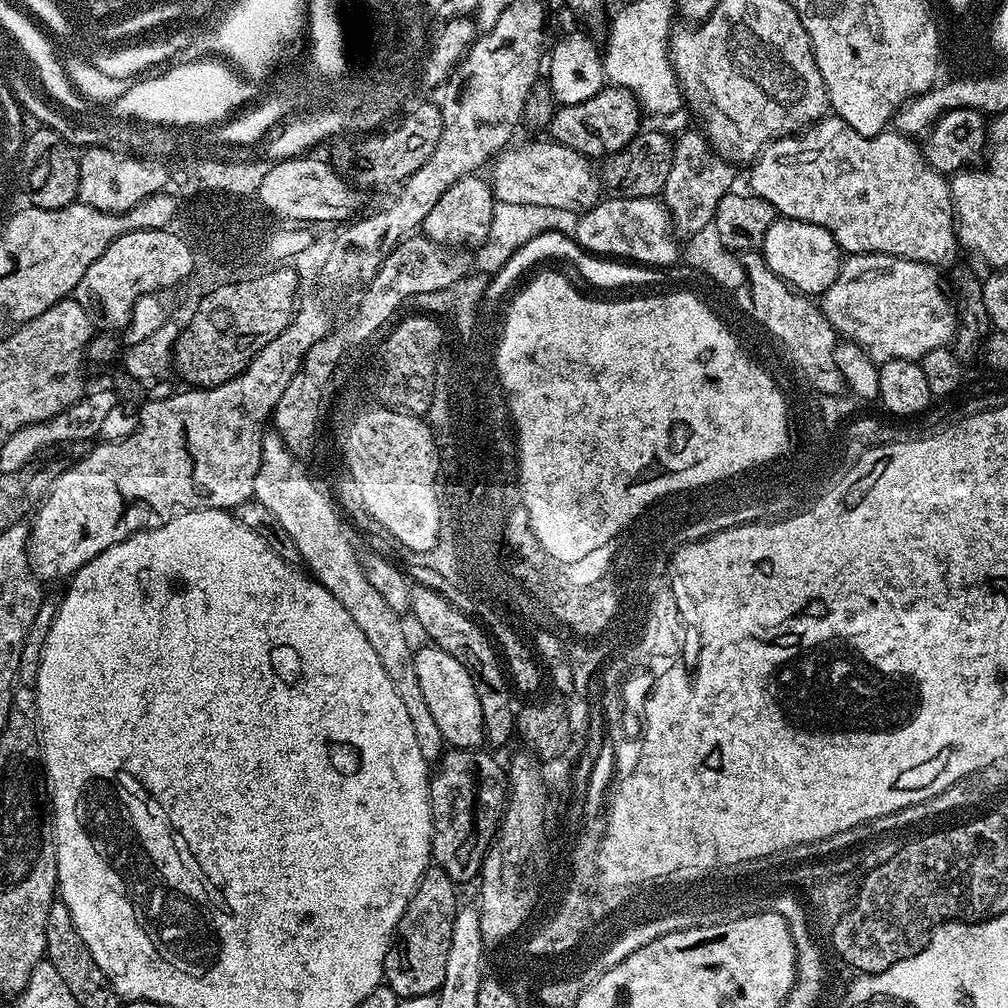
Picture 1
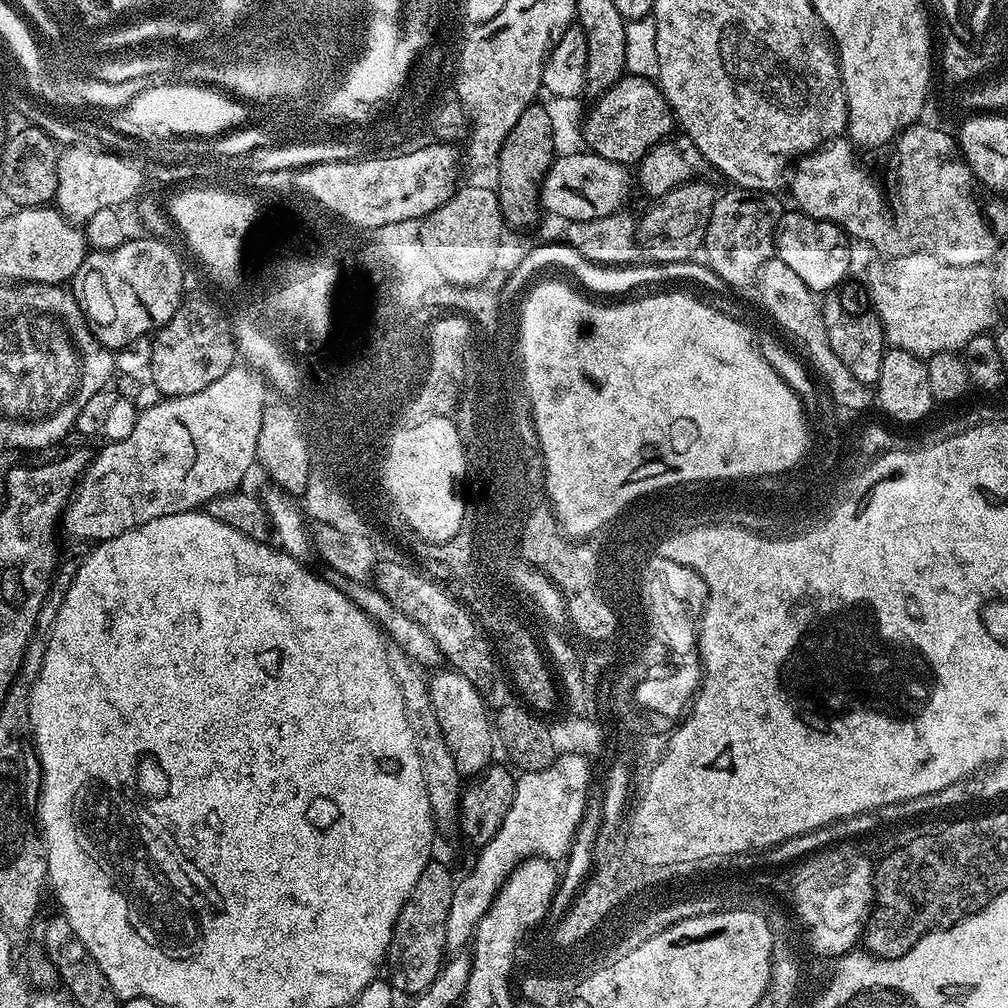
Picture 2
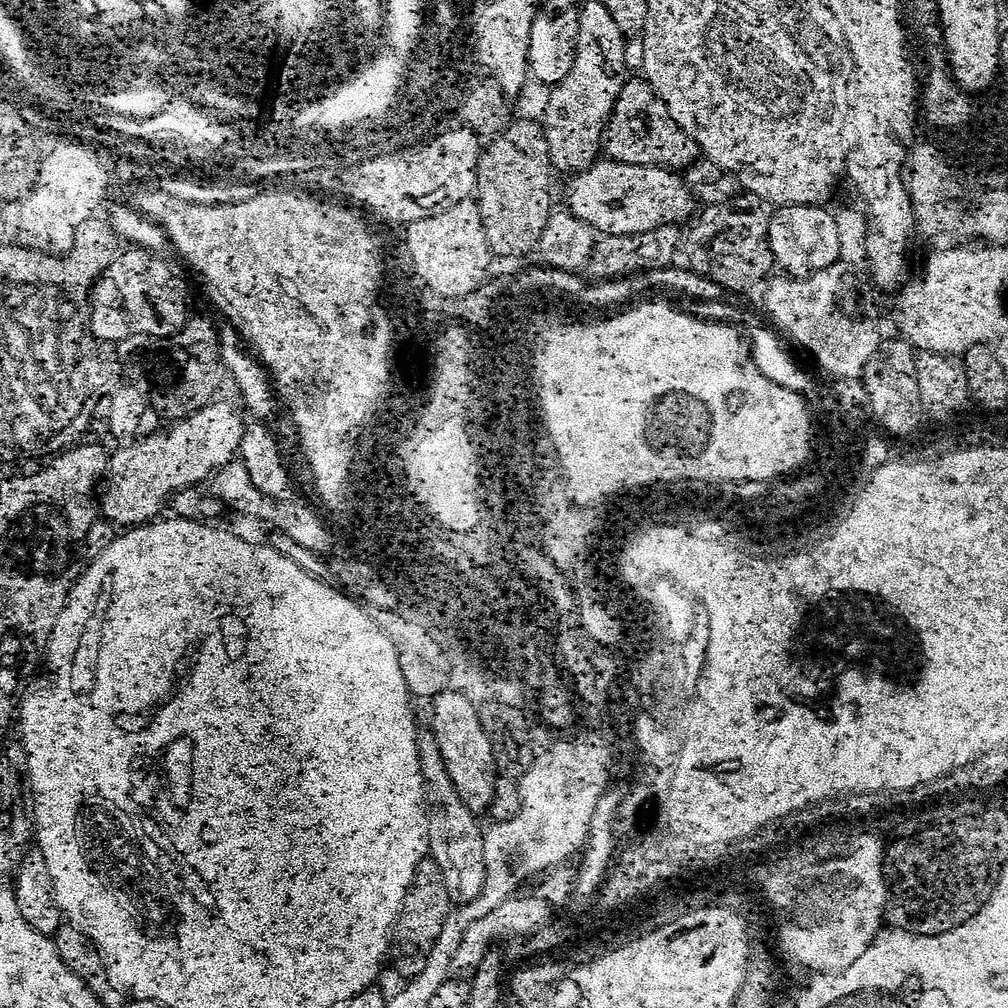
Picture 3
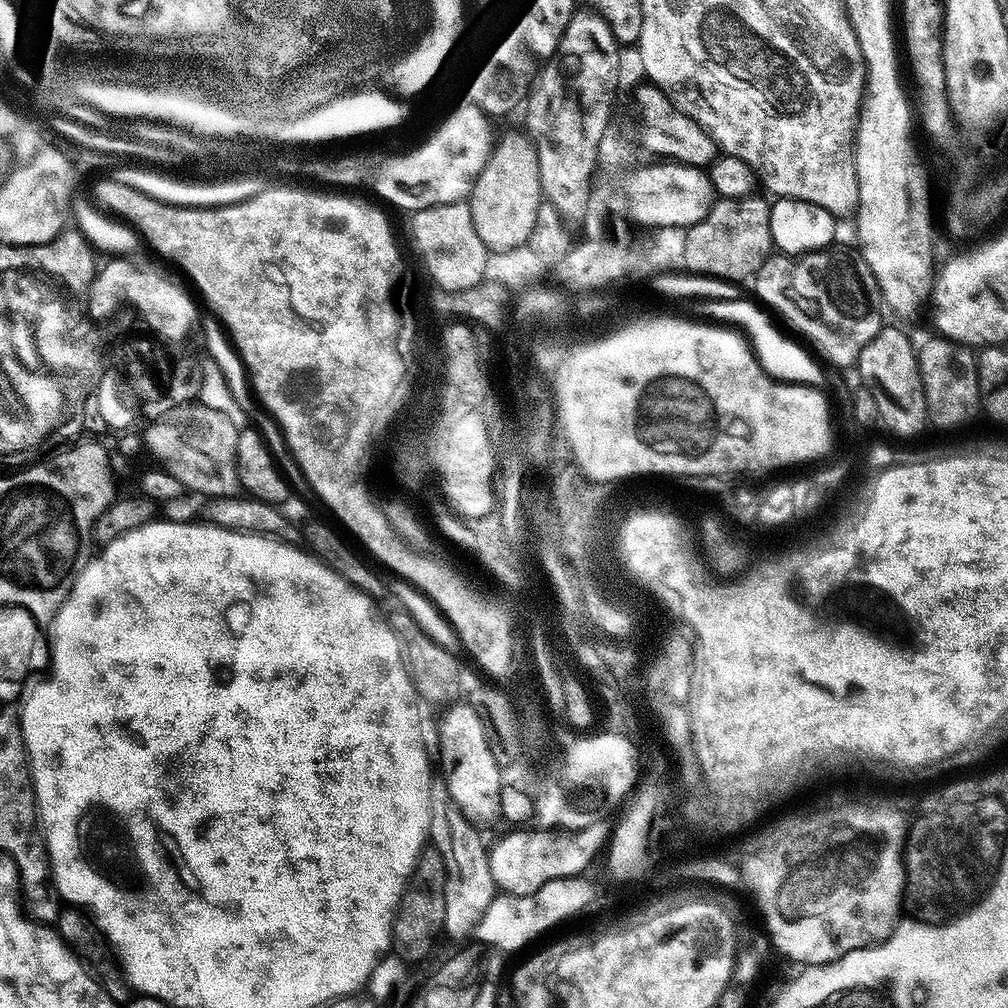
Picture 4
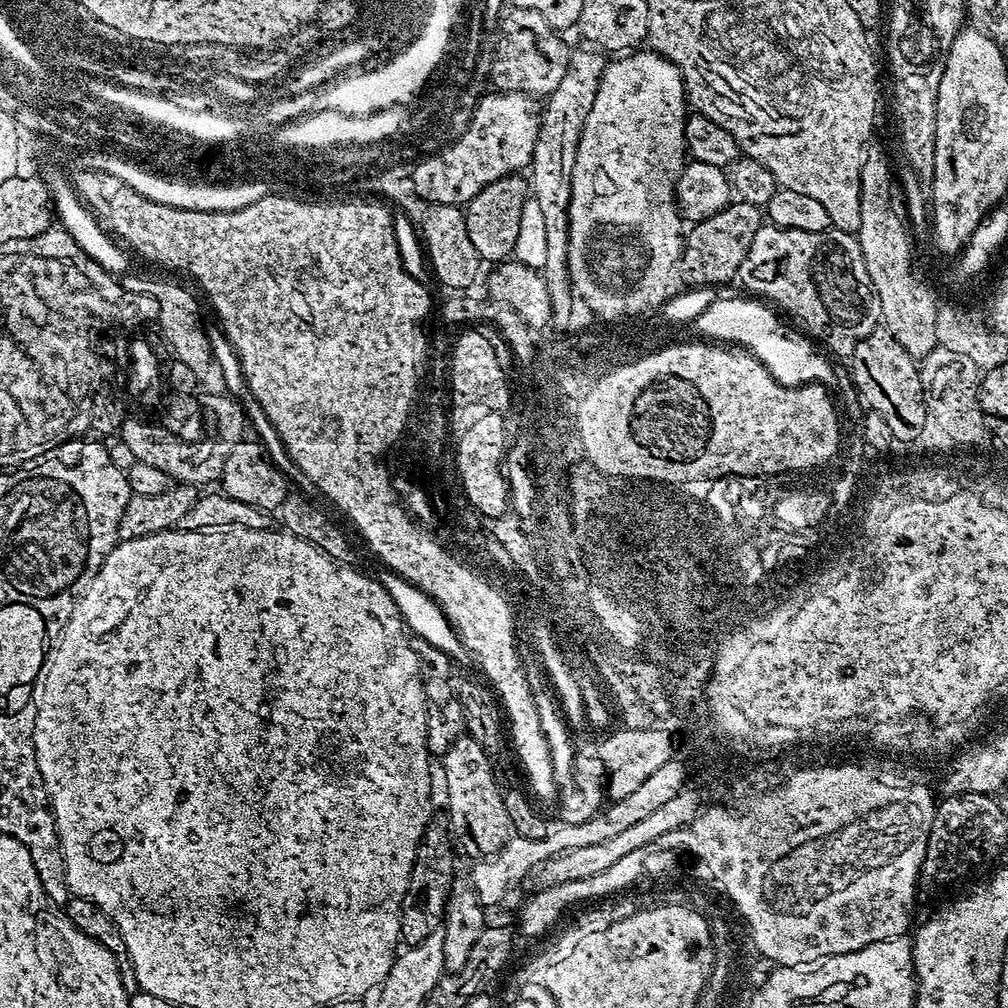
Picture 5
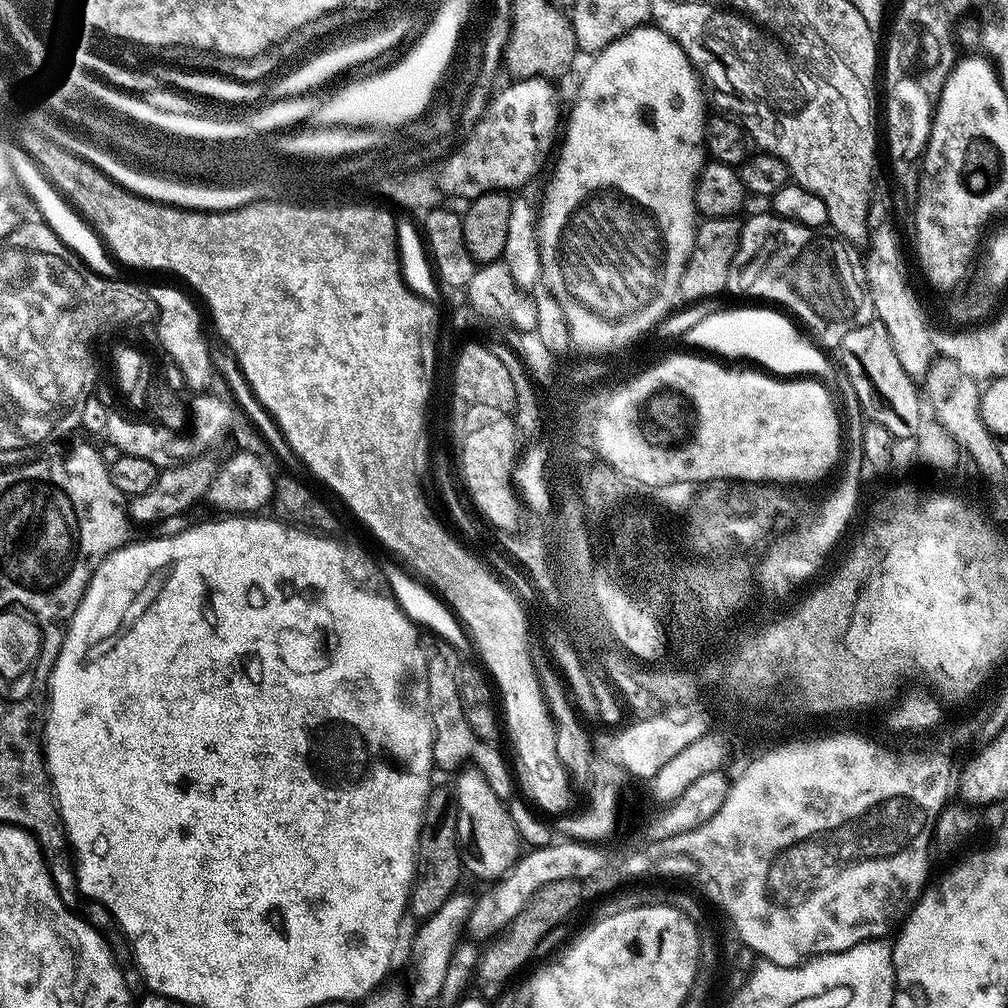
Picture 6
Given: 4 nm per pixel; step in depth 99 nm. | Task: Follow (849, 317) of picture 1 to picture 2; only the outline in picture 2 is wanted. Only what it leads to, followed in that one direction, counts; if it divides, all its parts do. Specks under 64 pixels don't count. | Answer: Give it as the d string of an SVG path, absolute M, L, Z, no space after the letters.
M911 252L905 256L876 258L868 268L864 280L868 283L871 311L884 331L885 341L891 347L901 348L921 358L930 358L935 352L959 353L972 338L989 331L998 313L998 292L994 287L994 272L983 264L950 266L934 254Z

